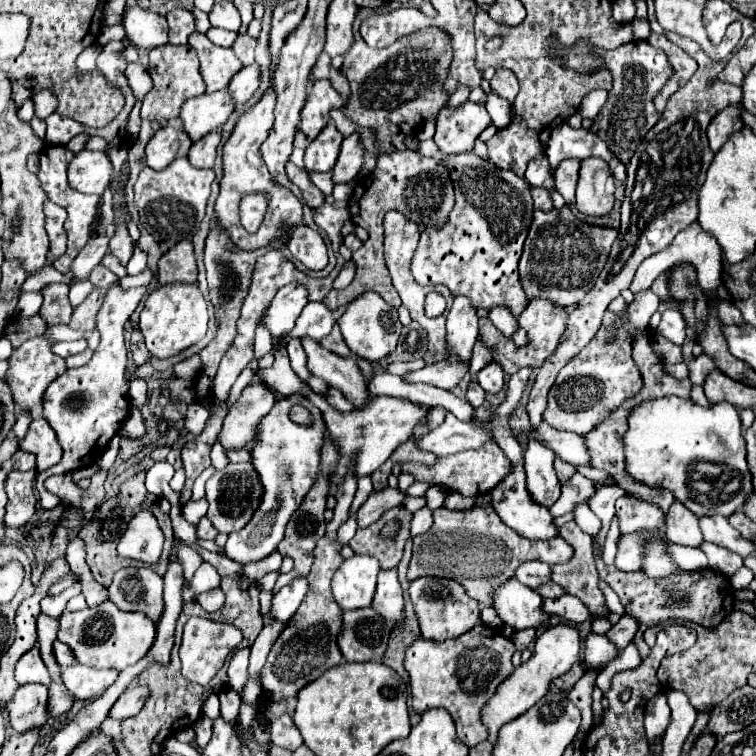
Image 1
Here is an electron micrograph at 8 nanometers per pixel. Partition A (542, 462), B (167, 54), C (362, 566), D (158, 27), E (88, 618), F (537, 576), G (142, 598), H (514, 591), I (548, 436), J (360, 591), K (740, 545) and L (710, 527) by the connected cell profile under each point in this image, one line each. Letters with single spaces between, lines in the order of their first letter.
A
B
C J
D
E
F
G
H
I
K L

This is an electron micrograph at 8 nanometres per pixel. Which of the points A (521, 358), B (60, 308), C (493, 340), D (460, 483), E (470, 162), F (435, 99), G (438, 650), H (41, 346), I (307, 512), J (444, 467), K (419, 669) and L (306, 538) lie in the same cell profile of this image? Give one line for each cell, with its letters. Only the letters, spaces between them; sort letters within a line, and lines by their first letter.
A C
B
D J
E
F
G K
H
I L

